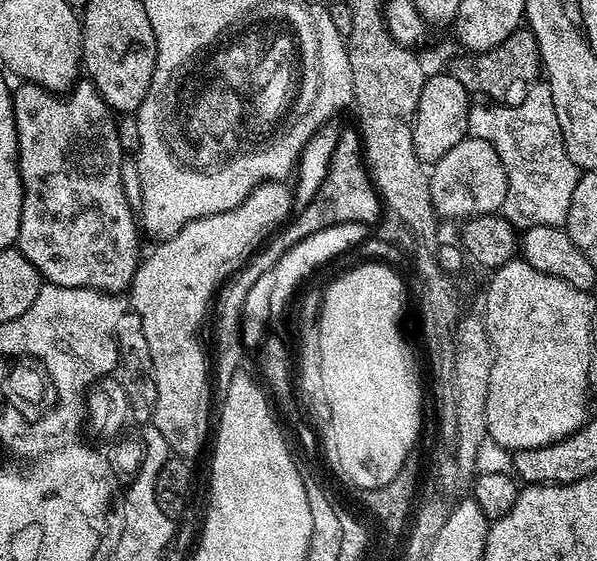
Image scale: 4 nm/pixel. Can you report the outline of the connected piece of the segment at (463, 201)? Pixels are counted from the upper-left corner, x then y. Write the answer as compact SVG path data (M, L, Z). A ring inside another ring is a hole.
M466 137L438 163L432 164L429 177L431 201L442 220L464 221L474 215L491 215L502 210L507 197L508 179L503 163L486 140Z

